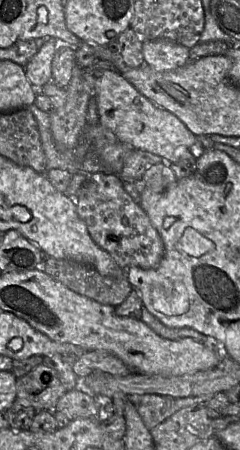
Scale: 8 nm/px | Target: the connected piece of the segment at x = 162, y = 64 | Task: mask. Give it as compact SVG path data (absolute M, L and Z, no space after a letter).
M152 40L143 43L143 57L147 65L157 71L171 71L190 60L190 49L169 40Z

